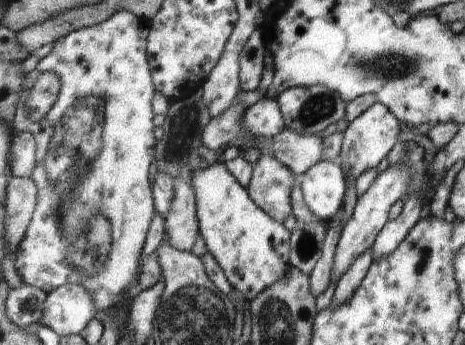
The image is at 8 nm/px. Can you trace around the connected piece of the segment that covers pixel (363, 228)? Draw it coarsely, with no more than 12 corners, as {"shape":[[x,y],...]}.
{"shape":[[408,163],[389,165],[357,199],[330,284],[372,247],[406,198]]}

